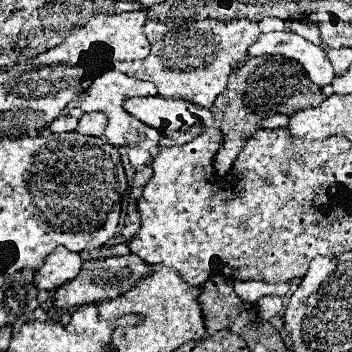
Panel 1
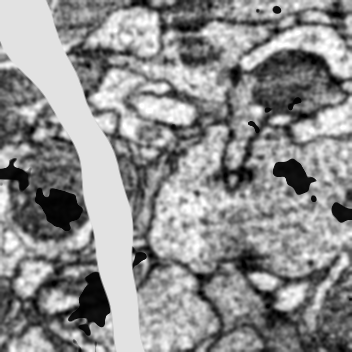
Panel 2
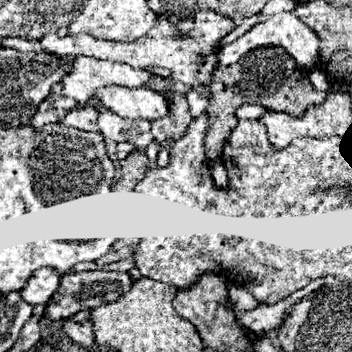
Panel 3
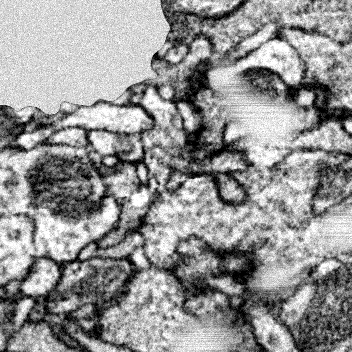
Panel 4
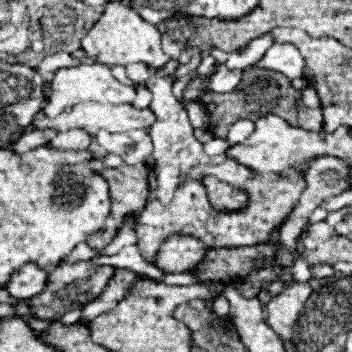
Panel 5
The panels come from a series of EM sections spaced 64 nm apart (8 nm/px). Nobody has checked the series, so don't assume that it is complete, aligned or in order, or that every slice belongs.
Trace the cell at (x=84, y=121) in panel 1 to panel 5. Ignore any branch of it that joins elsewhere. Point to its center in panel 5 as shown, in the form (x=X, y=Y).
(x=76, y=140)

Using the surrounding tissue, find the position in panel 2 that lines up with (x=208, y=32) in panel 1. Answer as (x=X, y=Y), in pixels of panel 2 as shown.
(x=215, y=30)

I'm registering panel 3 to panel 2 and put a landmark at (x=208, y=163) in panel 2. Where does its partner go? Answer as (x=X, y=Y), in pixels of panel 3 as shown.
(x=193, y=153)

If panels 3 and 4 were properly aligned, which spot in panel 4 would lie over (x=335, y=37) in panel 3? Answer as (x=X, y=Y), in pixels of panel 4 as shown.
(x=329, y=61)

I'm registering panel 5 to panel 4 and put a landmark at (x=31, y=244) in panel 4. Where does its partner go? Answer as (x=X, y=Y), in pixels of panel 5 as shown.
(x=22, y=246)

